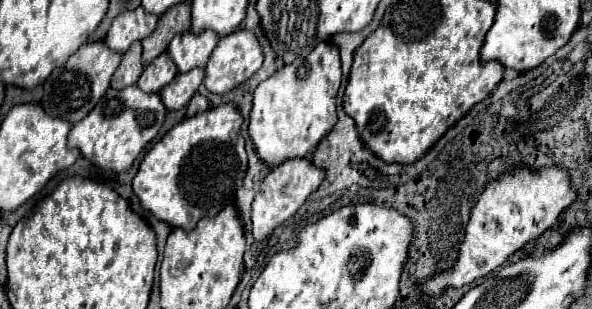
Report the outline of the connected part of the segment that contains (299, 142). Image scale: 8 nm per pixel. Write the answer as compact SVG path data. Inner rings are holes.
M319 43L307 57L295 59L255 89L249 135L261 161L273 169L287 159L307 157L337 123L337 93L341 87L339 49Z

